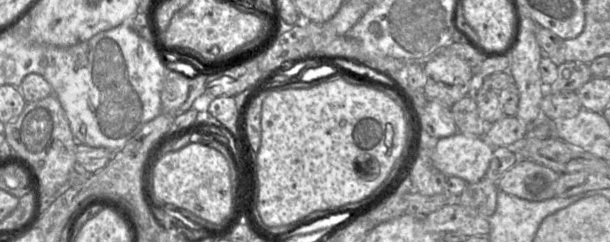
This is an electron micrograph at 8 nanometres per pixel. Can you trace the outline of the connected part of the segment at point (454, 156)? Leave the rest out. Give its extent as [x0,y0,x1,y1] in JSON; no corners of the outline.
[432,131,493,184]

